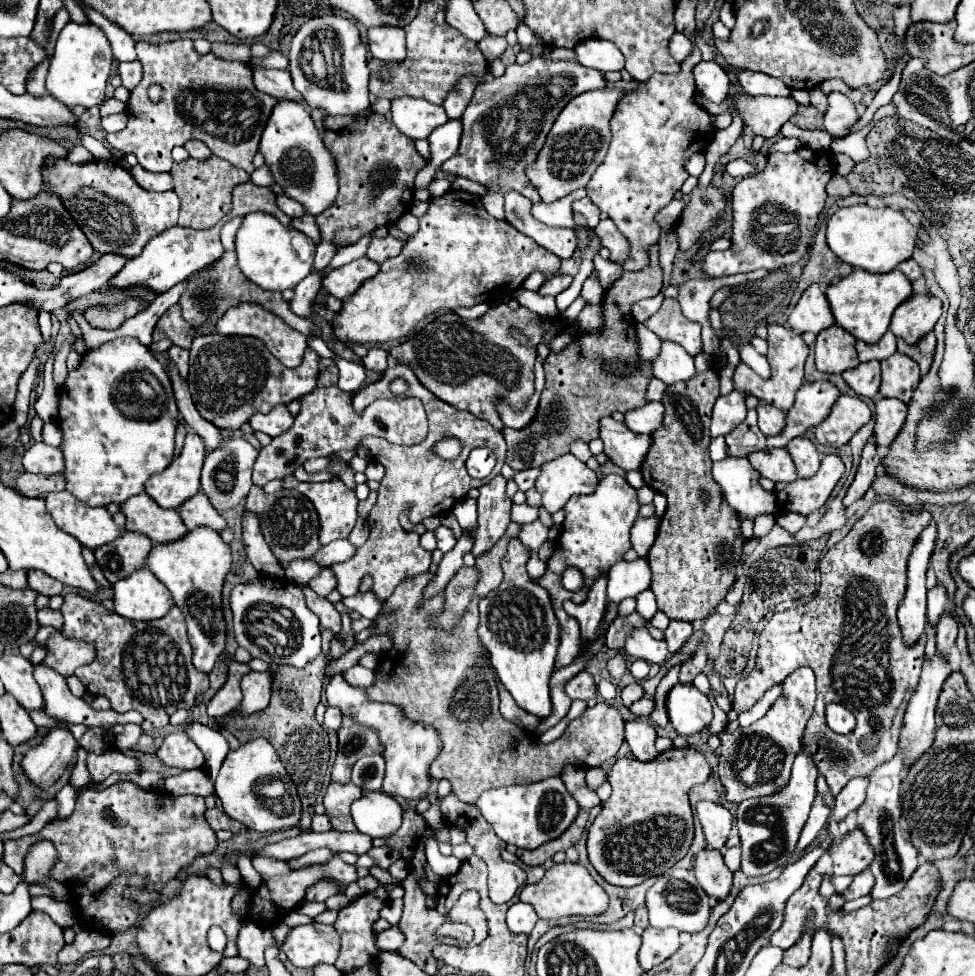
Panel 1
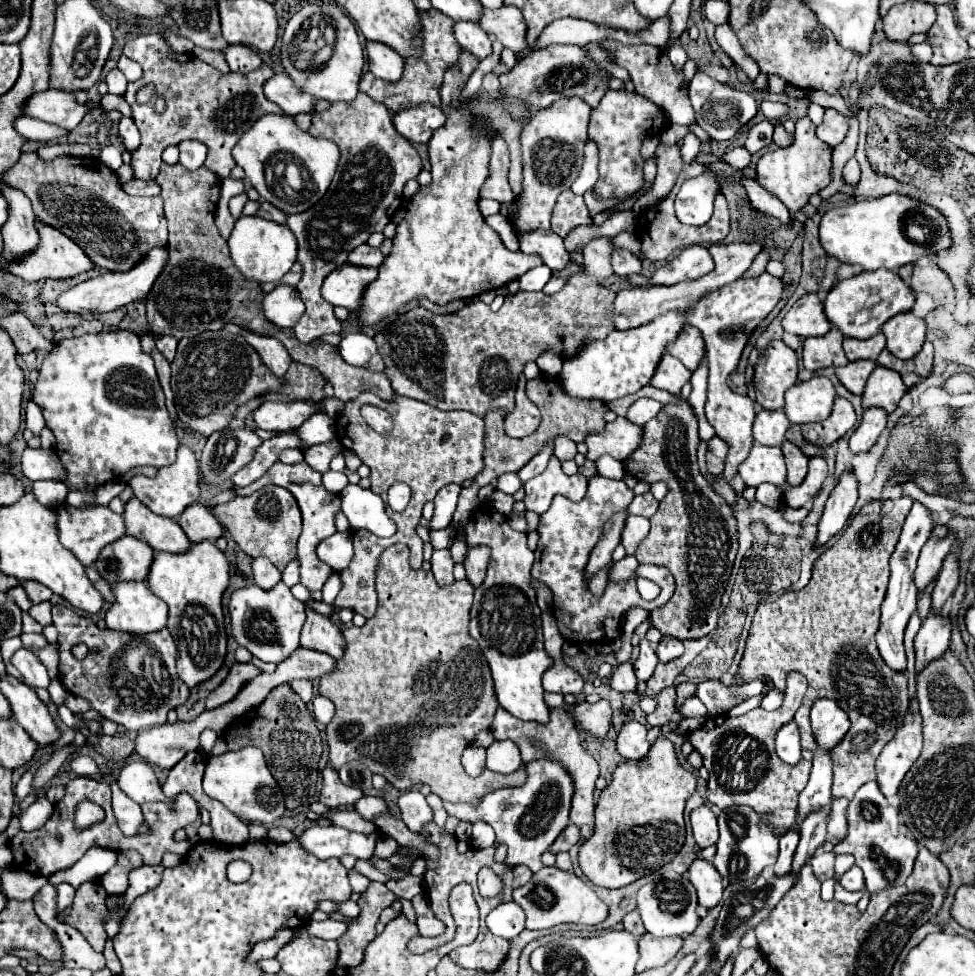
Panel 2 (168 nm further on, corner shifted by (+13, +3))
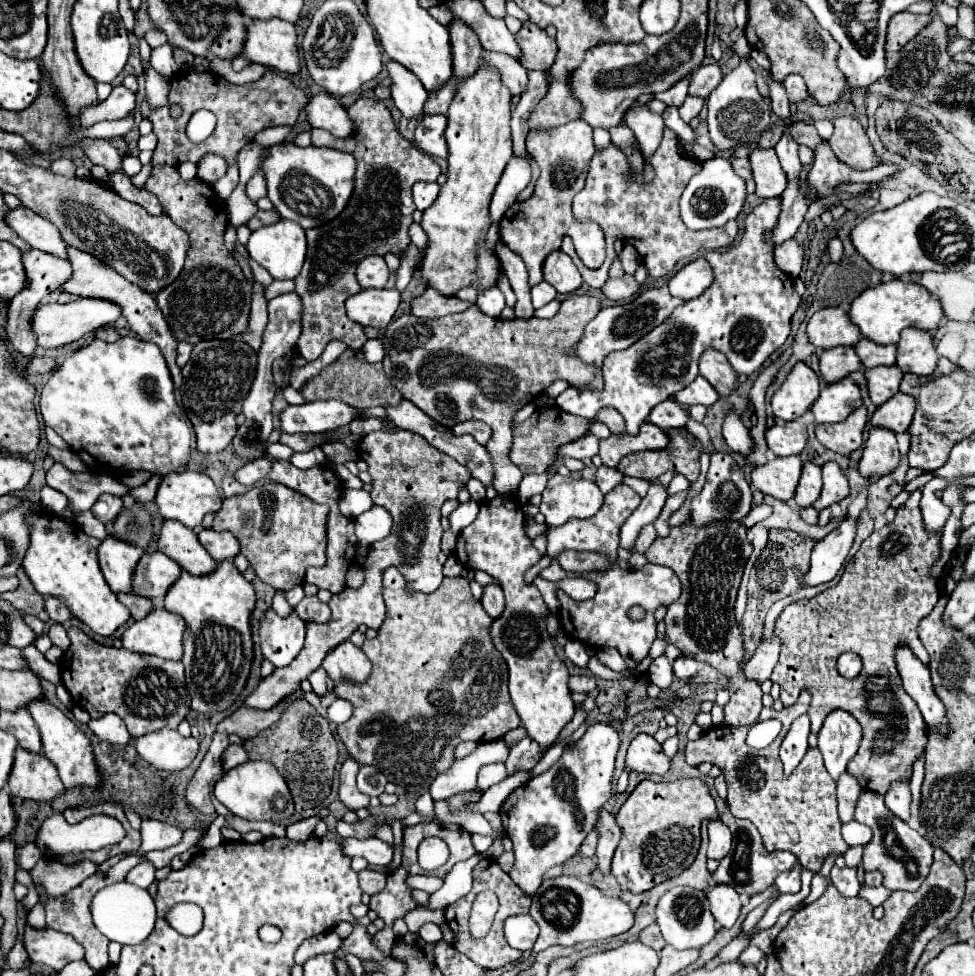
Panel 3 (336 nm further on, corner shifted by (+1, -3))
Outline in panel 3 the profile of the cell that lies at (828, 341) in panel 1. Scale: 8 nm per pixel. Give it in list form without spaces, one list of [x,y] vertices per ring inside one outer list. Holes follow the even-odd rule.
[[[833,347],[833,349],[823,351],[819,367],[821,367],[823,381],[831,385],[831,383],[841,381],[849,373],[857,371],[861,367],[861,363],[859,363],[859,357],[855,355],[853,347]]]

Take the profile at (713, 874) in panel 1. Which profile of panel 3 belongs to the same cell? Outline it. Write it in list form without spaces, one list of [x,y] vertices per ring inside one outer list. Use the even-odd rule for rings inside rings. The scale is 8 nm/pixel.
[[[715,885],[707,893],[707,899],[709,899],[709,907],[711,907],[715,921],[721,927],[731,929],[735,925],[739,913],[741,913],[739,893],[731,885]]]

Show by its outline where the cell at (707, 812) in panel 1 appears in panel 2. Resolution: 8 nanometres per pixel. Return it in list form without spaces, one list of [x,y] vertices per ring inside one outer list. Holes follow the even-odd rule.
[[[701,805],[701,807],[691,811],[691,827],[693,827],[695,841],[697,841],[697,845],[701,849],[717,843],[717,837],[719,837],[719,833],[717,833],[717,817],[707,805]]]

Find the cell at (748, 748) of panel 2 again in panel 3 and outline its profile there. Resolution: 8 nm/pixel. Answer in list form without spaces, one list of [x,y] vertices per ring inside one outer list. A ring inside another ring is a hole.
[[[803,691],[795,705],[785,707],[781,711],[763,707],[759,721],[763,719],[781,719],[783,729],[779,737],[767,749],[751,749],[745,743],[749,727],[731,727],[721,725],[709,729],[701,739],[689,741],[685,749],[685,761],[689,765],[713,763],[717,765],[727,781],[727,803],[731,813],[741,819],[749,819],[761,833],[763,847],[767,851],[791,851],[799,857],[801,865],[819,871],[829,855],[843,855],[849,845],[841,837],[841,819],[837,815],[837,799],[835,799],[835,781],[825,771],[823,757],[817,747],[809,747],[803,760],[793,771],[791,777],[783,775],[783,765],[779,759],[779,745],[789,731],[795,717],[807,713],[811,695]]]

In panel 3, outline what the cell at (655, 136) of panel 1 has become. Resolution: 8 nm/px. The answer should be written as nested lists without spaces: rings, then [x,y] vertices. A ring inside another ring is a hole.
[[[623,275],[621,279],[611,279],[609,283],[605,283],[601,287],[601,293],[611,299],[611,301],[617,301],[617,299],[629,299],[633,297],[635,293],[639,291],[639,285],[635,283],[635,277],[633,275]]]

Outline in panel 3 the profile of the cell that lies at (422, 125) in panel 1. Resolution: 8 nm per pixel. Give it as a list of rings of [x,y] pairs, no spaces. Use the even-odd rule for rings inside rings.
[[[427,115],[421,119],[417,131],[415,131],[415,143],[421,151],[447,159],[447,143],[445,143],[445,127],[447,117],[445,115]]]

